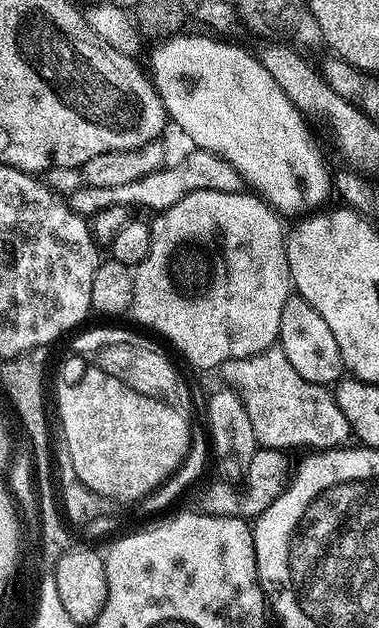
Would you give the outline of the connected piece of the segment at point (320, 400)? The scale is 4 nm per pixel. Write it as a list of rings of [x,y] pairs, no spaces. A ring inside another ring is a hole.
[[[278,345],[262,353],[226,361],[222,374],[229,388],[240,396],[250,413],[254,437],[260,447],[273,447],[287,452],[288,447],[335,449],[349,442],[352,430],[338,409],[333,392],[327,386],[306,381],[286,361],[286,353]]]

